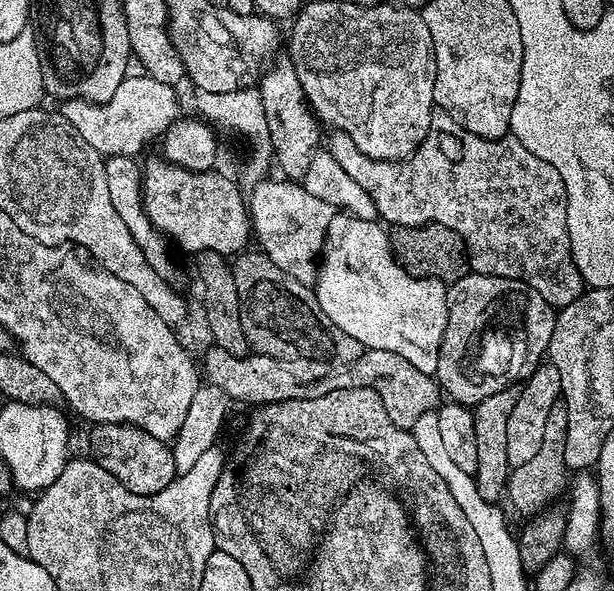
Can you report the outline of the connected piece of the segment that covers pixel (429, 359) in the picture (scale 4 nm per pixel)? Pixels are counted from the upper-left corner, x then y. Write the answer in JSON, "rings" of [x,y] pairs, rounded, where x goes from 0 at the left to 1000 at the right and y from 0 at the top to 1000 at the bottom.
{"rings":[[[546,359],[531,393],[531,413],[524,418],[511,497],[518,501],[528,533],[534,533],[534,540],[541,540],[554,560],[573,567],[573,574],[585,577],[596,591],[638,594],[664,607],[678,628],[712,633],[717,580],[730,547],[728,477],[702,469],[673,469],[642,437],[642,426],[635,423],[635,396],[621,384],[614,372],[594,374],[567,360]]]}

